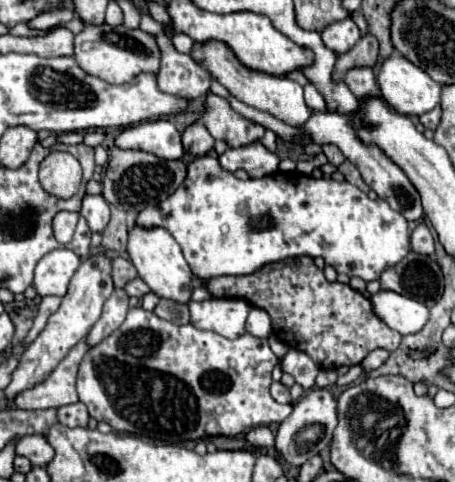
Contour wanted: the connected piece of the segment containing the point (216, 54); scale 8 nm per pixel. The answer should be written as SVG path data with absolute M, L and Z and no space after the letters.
M207 41L207 43L195 43L191 57L201 63L223 87L227 87L227 91L237 97L239 101L267 111L273 117L277 117L279 121L291 125L291 127L303 127L307 123L307 119L311 117L311 109L305 105L303 99L303 87L287 77L275 77L275 75L267 75L267 73L259 73L259 71L251 71L247 67L243 67L237 57L231 53L231 49L223 43L217 41Z

